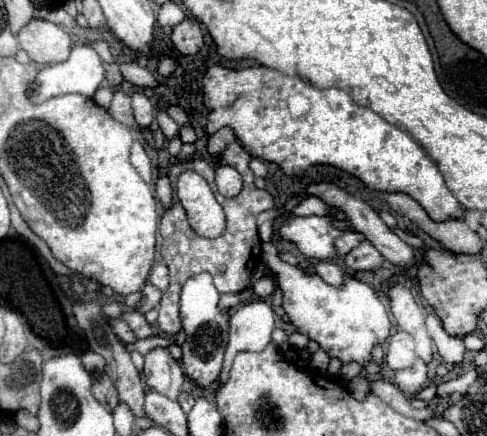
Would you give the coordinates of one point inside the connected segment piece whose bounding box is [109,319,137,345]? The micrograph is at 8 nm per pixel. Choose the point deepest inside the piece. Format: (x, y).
(121, 329)

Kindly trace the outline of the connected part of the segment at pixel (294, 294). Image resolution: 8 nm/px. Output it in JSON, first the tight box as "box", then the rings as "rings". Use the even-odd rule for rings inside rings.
{"box":[261,243,391,367],"rings":[[[263,243],[261,259],[277,275],[277,283],[283,291],[283,309],[295,331],[317,341],[329,357],[341,359],[343,365],[357,361],[361,367],[367,367],[373,347],[385,345],[391,331],[387,309],[375,289],[355,279],[349,271],[343,271],[345,279],[341,287],[329,285],[317,273],[305,273],[305,269],[281,261],[273,243]]]}

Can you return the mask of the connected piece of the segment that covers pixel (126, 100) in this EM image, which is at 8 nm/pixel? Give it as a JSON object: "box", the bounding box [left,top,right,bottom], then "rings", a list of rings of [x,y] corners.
{"box":[109,91,139,129],"rings":[[[117,91],[115,97],[113,97],[113,103],[109,107],[109,113],[123,125],[127,127],[133,127],[133,129],[139,129],[139,125],[135,123],[133,119],[133,111],[131,111],[131,97],[125,95],[123,91]]]}

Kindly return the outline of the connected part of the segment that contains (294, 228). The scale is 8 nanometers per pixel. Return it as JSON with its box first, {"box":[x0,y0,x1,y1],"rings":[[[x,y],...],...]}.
{"box":[277,215,343,259],"rings":[[[289,215],[281,227],[277,229],[277,235],[289,243],[295,243],[297,249],[309,257],[309,259],[333,259],[335,247],[333,241],[343,233],[337,231],[331,223],[333,217],[295,217]]]}

